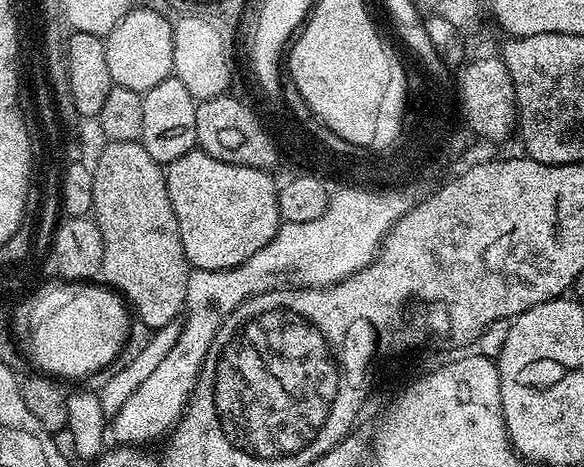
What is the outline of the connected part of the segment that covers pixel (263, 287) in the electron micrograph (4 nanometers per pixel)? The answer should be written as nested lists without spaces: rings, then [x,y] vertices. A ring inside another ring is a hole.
[[[348,192],[341,194],[331,208],[314,218],[314,222],[281,223],[274,238],[270,238],[258,254],[238,266],[213,272],[192,268],[186,282],[186,317],[181,337],[170,354],[111,417],[110,432],[116,435],[117,445],[148,446],[151,440],[159,436],[167,437],[171,433],[192,399],[200,368],[204,365],[221,320],[243,300],[275,287],[328,288],[355,272],[361,272],[379,253],[377,237],[388,228],[395,212],[395,207],[385,199]]]

